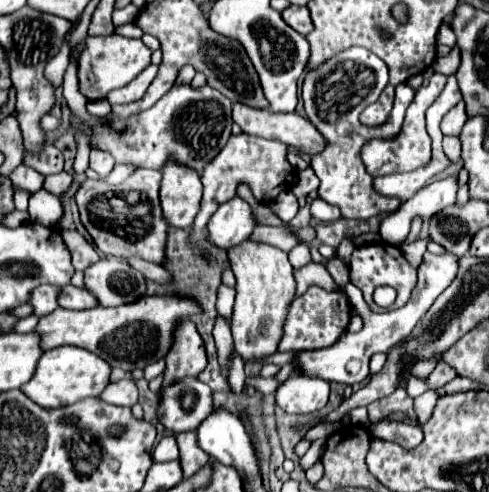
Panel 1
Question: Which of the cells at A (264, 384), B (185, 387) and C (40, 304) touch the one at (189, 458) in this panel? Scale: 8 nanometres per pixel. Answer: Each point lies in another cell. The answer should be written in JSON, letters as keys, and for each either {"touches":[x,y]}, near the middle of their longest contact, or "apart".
{"A":"apart","B":{"touches":[184,431]},"C":"apart"}

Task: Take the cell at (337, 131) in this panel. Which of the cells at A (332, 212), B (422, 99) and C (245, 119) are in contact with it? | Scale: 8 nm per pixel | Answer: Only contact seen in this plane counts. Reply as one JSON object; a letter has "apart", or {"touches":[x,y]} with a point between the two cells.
{"A":{"touches":[331,203]},"B":{"touches":[383,138]},"C":{"touches":[319,133]}}

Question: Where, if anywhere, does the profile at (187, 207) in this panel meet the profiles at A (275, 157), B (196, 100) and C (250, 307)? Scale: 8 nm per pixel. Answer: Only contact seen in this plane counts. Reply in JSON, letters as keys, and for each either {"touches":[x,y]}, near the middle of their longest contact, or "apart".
{"A":{"touches":[200,200]},"B":{"touches":[181,165]},"C":"apart"}

